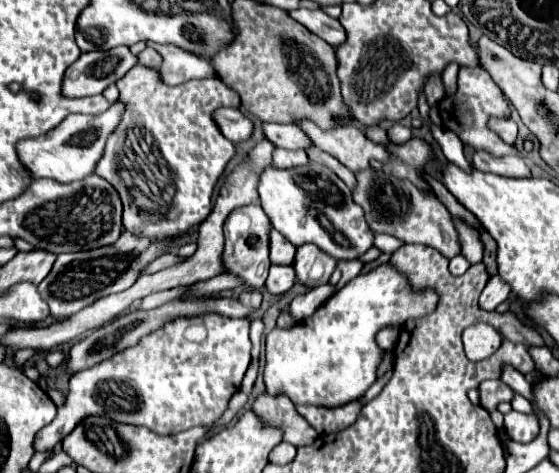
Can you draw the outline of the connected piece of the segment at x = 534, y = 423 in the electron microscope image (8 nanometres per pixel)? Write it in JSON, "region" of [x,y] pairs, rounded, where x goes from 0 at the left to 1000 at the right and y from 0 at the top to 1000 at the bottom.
{"region":[[[912,869],[902,877],[902,907],[916,932],[948,937],[966,915],[966,890],[955,873],[941,877],[941,873]]]}

